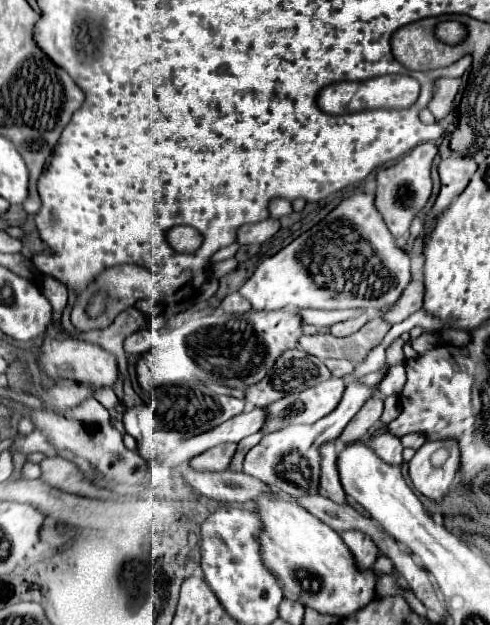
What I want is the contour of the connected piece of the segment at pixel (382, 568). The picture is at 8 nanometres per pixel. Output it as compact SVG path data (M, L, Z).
M380 555L378 561L374 563L374 569L372 571L374 571L376 577L384 577L384 575L392 575L394 573L394 567L392 567L392 563L384 555Z

